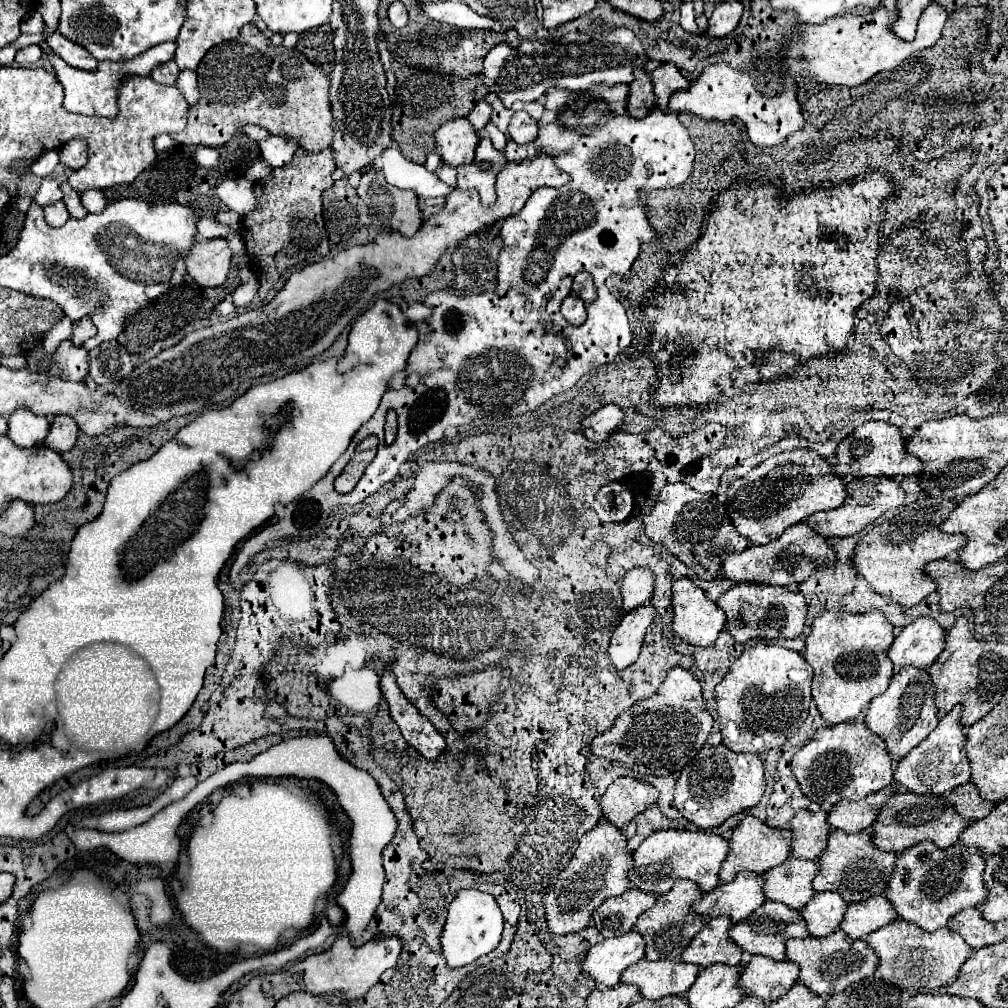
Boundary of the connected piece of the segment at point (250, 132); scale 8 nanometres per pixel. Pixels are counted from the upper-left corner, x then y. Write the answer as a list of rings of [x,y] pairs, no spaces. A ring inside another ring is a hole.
[[[252,124],[242,126],[242,132],[244,132],[248,138],[252,138],[252,140],[266,140],[266,138],[270,138],[270,132],[266,132],[266,130],[260,128],[260,126],[252,126]]]

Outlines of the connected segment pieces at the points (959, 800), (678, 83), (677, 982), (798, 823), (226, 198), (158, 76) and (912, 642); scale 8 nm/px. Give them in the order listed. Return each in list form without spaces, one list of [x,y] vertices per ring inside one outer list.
[[[971,782],[958,786],[949,796],[954,810],[969,823],[986,817],[994,808],[994,803],[982,800]]]
[[[670,62],[662,64],[660,68],[650,72],[652,82],[654,82],[654,94],[656,94],[656,106],[660,110],[668,112],[668,100],[672,96],[672,92],[680,92],[680,90],[688,90],[690,82],[688,78]]]
[[[640,960],[626,968],[620,976],[622,984],[638,988],[646,1000],[660,1000],[664,996],[684,996],[694,984],[700,968],[696,964],[684,964],[674,960]]]
[[[798,810],[790,818],[790,830],[794,834],[794,848],[790,846],[790,856],[800,860],[816,860],[824,848],[830,826],[826,822],[826,812]]]
[[[236,178],[236,180],[222,180],[216,186],[216,196],[220,198],[222,204],[226,204],[230,210],[238,214],[248,214],[250,210],[256,208],[256,196],[252,190],[252,182],[246,178]]]
[[[170,60],[170,62],[166,62],[166,64],[158,66],[158,68],[154,68],[150,78],[152,78],[154,82],[174,86],[174,84],[176,84],[176,76],[178,76],[178,72],[180,72],[180,68],[176,66],[176,62],[174,62],[174,60]]]
[[[918,618],[916,622],[902,628],[902,632],[894,638],[888,650],[888,658],[892,660],[896,670],[904,666],[916,666],[926,670],[944,650],[944,640],[946,634],[934,622],[934,618]]]

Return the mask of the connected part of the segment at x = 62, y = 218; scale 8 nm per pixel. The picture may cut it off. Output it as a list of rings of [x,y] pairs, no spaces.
[[[64,202],[46,206],[46,208],[44,208],[44,214],[46,214],[46,222],[48,222],[50,226],[64,226],[66,220],[68,220],[68,210],[66,210]]]

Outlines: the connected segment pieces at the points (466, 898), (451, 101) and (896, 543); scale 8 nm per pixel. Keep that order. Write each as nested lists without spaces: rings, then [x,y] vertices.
[[[460,890],[458,896],[454,898],[454,902],[450,904],[450,912],[448,912],[448,920],[442,932],[442,954],[448,962],[450,968],[460,968],[466,966],[474,960],[478,960],[480,956],[490,954],[498,942],[500,942],[500,934],[502,934],[502,912],[496,904],[496,900],[480,890]]]
[[[394,68],[394,72],[398,76],[398,84],[392,138],[404,158],[424,164],[426,156],[436,148],[436,128],[452,118],[466,116],[488,94],[488,88],[484,88],[484,76],[460,78],[446,72],[416,72],[416,68]]]
[[[922,498],[904,506],[892,520],[874,526],[866,536],[858,540],[852,554],[852,568],[864,580],[868,580],[874,592],[890,598],[894,604],[900,604],[904,608],[920,604],[936,590],[936,584],[928,580],[922,570],[924,564],[936,558],[946,558],[966,544],[964,536],[944,534],[938,528],[954,508],[956,502],[942,498]]]

